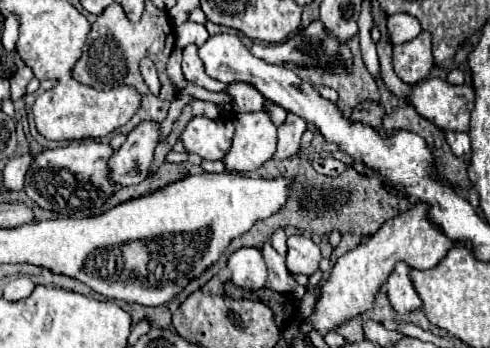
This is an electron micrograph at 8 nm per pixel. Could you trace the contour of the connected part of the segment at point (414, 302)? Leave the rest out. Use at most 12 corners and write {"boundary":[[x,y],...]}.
{"boundary":[[399,262],[385,290],[397,310],[421,308],[421,298],[409,278],[409,264]]}

